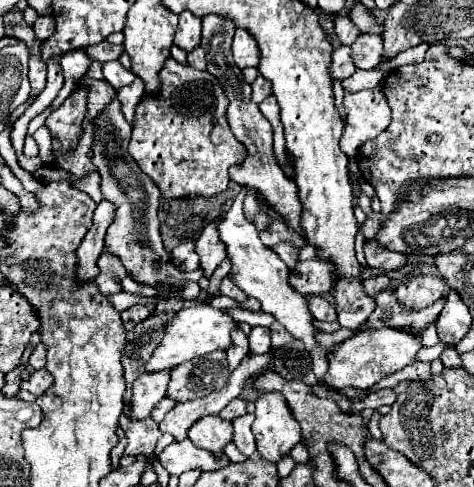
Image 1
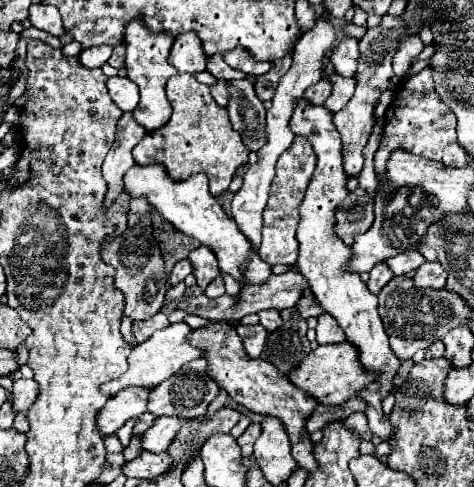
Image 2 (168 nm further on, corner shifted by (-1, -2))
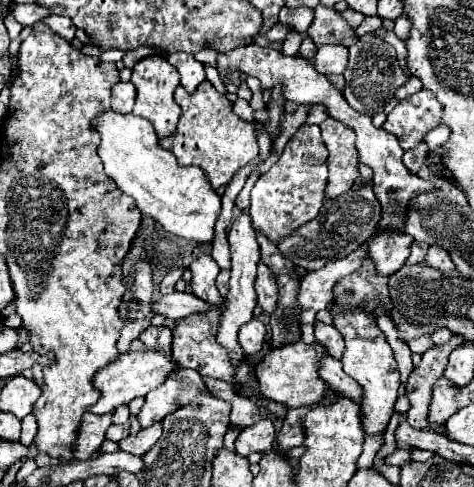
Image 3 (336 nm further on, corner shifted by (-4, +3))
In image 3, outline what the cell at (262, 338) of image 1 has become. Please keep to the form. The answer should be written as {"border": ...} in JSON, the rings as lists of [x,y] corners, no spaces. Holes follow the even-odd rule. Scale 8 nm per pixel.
{"border":[[[251,320],[239,330],[239,344],[247,356],[257,354],[263,348],[265,338],[267,338],[267,330],[261,320]]]}

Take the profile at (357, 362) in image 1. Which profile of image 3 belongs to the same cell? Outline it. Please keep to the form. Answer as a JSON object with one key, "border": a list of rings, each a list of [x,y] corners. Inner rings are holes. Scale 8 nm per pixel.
{"border":[[[297,342],[297,344],[283,346],[279,350],[271,350],[255,366],[255,374],[257,374],[259,386],[261,386],[261,396],[287,404],[289,408],[319,404],[327,392],[327,382],[319,376],[319,364],[325,356],[329,356],[329,354],[325,354],[325,348],[317,342],[313,342],[313,348],[311,348],[311,344]]]}

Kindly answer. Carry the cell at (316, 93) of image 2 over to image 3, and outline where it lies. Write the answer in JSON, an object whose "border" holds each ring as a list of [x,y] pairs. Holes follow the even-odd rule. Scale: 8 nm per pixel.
{"border":[[[287,102],[287,106],[285,106],[285,120],[283,120],[283,124],[281,124],[281,134],[279,134],[279,138],[277,138],[277,142],[275,142],[275,152],[273,152],[273,156],[269,156],[267,162],[261,166],[259,174],[265,174],[265,172],[277,162],[277,158],[281,156],[283,146],[289,142],[289,138],[295,134],[295,130],[297,130],[301,124],[305,124],[309,110],[311,110],[311,106],[305,108],[305,106],[297,106],[297,104],[293,104],[293,102]]]}

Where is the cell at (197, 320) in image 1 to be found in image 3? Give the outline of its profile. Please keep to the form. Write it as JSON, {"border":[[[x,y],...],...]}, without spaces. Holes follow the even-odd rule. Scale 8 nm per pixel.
{"border":[[[145,348],[143,352],[125,352],[121,354],[115,362],[111,362],[109,366],[105,366],[103,370],[99,370],[95,374],[95,388],[101,390],[101,398],[95,406],[91,406],[89,410],[95,414],[107,414],[111,410],[115,410],[121,404],[129,404],[133,398],[137,396],[147,396],[151,390],[155,390],[157,386],[161,386],[161,382],[165,382],[167,374],[177,366],[177,362],[167,356],[161,354],[161,350],[149,350]]]}

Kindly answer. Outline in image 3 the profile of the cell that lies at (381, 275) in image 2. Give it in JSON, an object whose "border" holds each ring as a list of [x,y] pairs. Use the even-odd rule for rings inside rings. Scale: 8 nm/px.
{"border":[[[403,232],[377,234],[369,244],[369,256],[373,258],[375,274],[391,276],[393,272],[397,272],[409,256],[411,242],[413,238],[409,238],[409,234]]]}

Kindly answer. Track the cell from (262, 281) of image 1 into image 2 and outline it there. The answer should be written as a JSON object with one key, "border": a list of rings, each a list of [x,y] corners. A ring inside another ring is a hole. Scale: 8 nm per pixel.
{"border":[[[134,163],[130,167],[130,171],[126,171],[122,181],[124,181],[126,193],[130,193],[136,199],[144,197],[158,211],[158,215],[164,221],[168,221],[178,233],[192,237],[192,239],[200,241],[200,245],[214,251],[220,271],[232,275],[238,283],[244,283],[244,281],[264,283],[272,275],[270,265],[258,257],[258,253],[252,249],[252,243],[248,243],[248,239],[238,231],[236,223],[224,213],[224,209],[220,207],[216,197],[210,195],[206,175],[198,173],[184,181],[174,181],[174,179],[170,179],[170,175],[166,173],[166,169],[160,163],[148,165],[148,167]]]}

